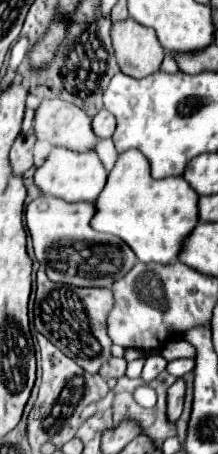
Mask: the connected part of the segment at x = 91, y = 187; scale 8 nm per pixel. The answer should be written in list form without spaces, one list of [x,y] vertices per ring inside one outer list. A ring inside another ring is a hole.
[[[54,148],[50,156],[44,160],[44,164],[34,174],[34,184],[40,188],[46,196],[56,196],[66,202],[96,202],[98,194],[102,192],[106,184],[108,172],[104,170],[100,158],[94,150],[88,152],[72,152],[68,148]]]

